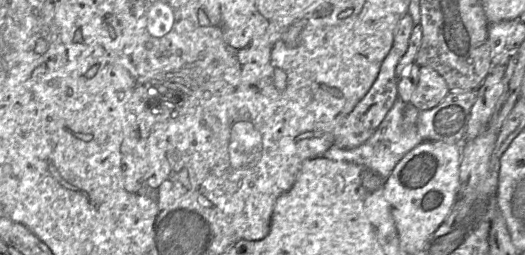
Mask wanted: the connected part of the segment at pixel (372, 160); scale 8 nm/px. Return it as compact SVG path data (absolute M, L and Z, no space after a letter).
M397 98L374 134L362 145L354 149L341 149L332 146L323 156L329 160L350 162L363 165L379 174L384 181L390 176L396 164L413 148L423 142L417 128L404 131L401 123L406 102Z

